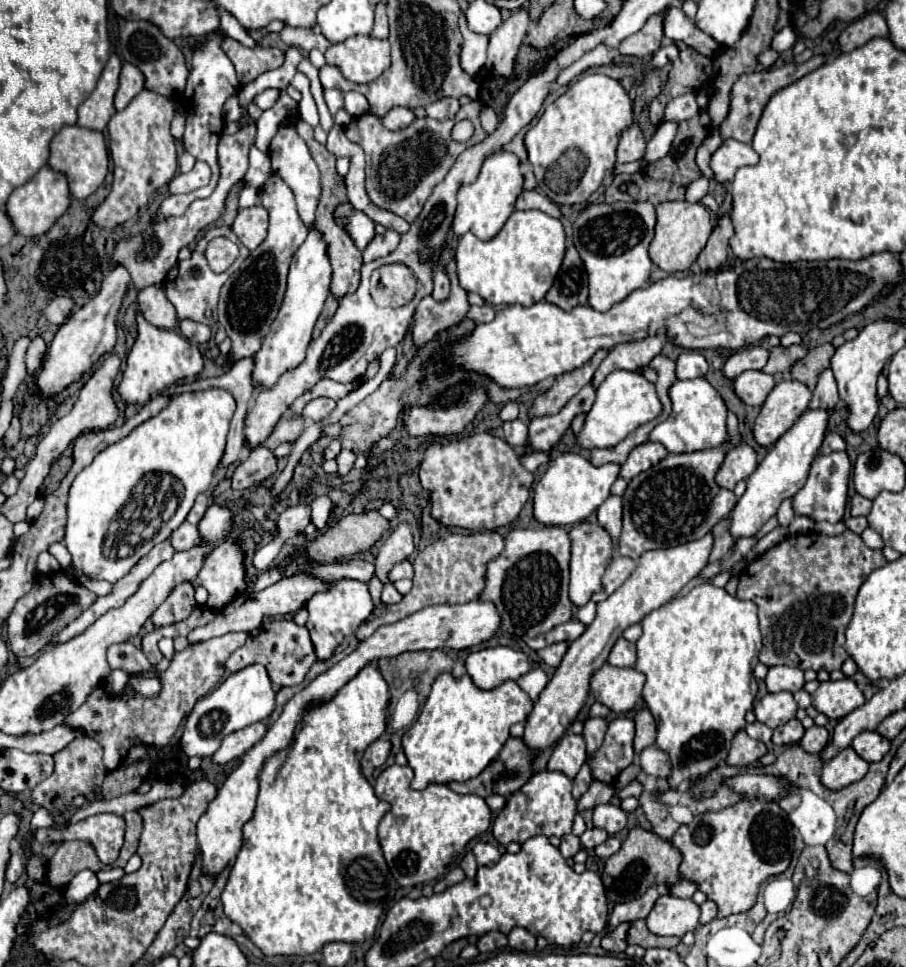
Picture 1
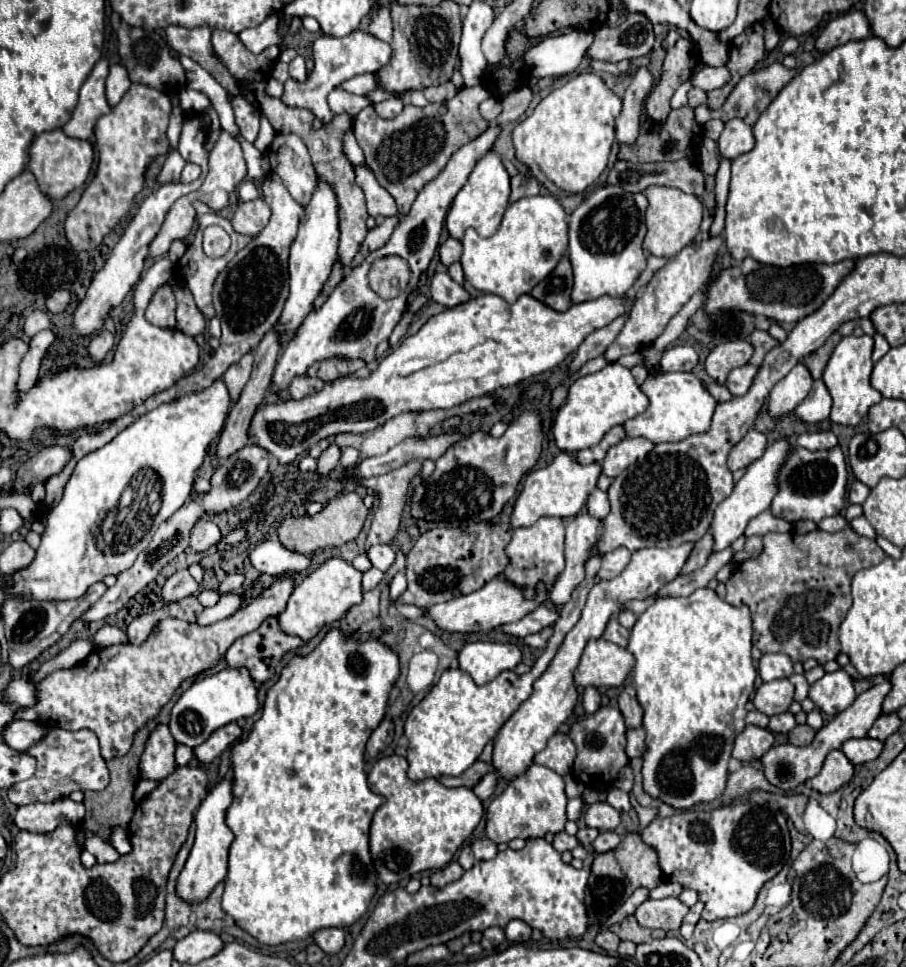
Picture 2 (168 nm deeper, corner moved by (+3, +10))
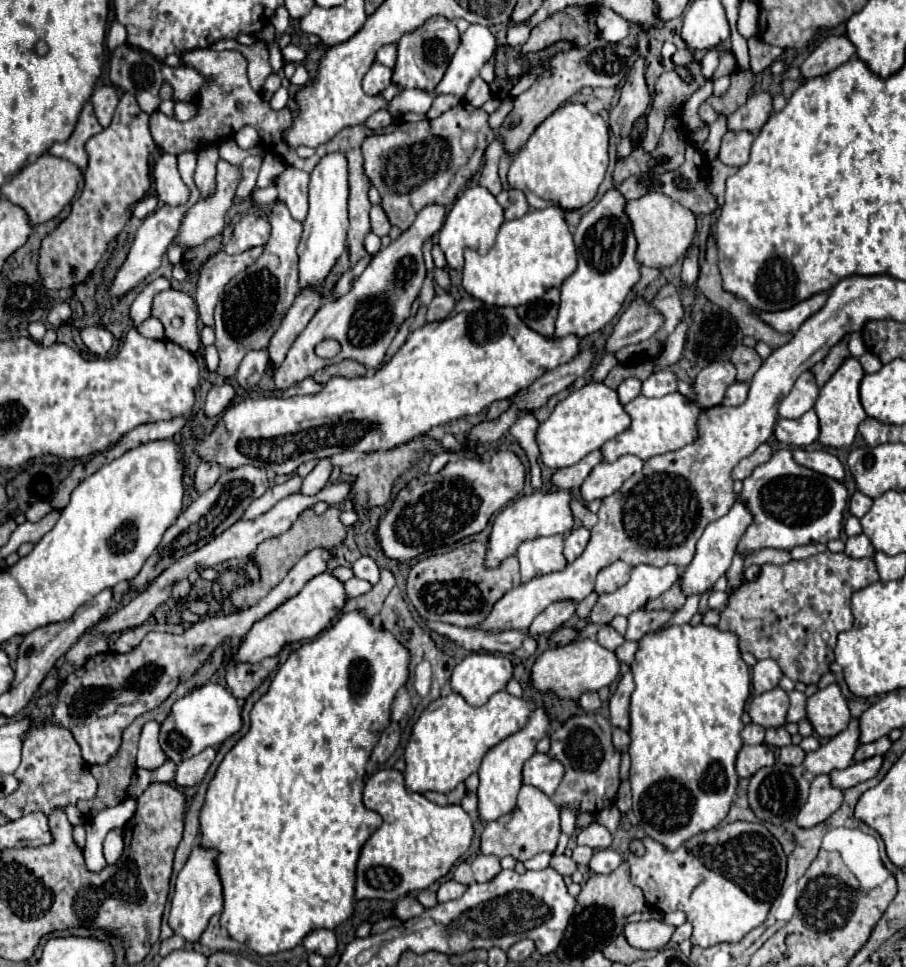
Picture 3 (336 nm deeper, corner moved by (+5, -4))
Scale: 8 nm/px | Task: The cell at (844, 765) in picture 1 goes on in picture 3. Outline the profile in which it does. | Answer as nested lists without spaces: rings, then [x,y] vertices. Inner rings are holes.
[[[828,774],[816,776],[810,786],[810,796],[796,816],[798,826],[810,828],[810,826],[824,822],[830,814],[834,814],[840,808],[842,796],[844,796],[844,792],[830,784]]]

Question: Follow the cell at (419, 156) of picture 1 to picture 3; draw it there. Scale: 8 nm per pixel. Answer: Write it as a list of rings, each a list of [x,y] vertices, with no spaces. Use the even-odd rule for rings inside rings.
[[[468,102],[462,104],[458,108],[444,112],[434,120],[400,122],[394,132],[372,134],[362,142],[366,176],[382,196],[382,208],[390,224],[398,226],[400,230],[410,228],[416,214],[426,204],[432,202],[440,202],[446,206],[452,204],[456,192],[466,184],[466,180],[478,168],[478,162],[486,146],[494,140],[494,134],[488,126],[488,114],[482,108],[474,108]],[[468,130],[478,140],[476,140],[476,148],[466,150],[466,158],[464,158],[462,134]],[[458,172],[460,172],[460,180],[454,180]]]

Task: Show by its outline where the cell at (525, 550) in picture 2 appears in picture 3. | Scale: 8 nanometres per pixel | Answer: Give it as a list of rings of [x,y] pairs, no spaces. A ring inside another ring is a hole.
[[[540,536],[534,540],[526,540],[518,546],[516,558],[520,562],[522,582],[530,582],[536,576],[560,572],[566,568],[566,558],[562,554],[564,538],[556,536]]]

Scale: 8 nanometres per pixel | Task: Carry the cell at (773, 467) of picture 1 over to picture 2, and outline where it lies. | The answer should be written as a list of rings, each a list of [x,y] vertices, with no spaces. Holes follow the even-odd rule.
[[[784,438],[780,442],[774,442],[766,448],[766,452],[762,454],[762,458],[758,458],[756,462],[752,462],[746,468],[746,474],[736,482],[732,494],[728,498],[724,498],[718,508],[714,510],[714,520],[712,520],[712,536],[714,536],[714,546],[712,552],[720,552],[724,548],[728,548],[736,538],[740,538],[744,534],[744,526],[758,514],[762,514],[764,510],[770,508],[772,498],[776,496],[776,470],[780,470],[780,462],[784,462],[784,454],[788,454],[788,450],[792,450],[790,442]]]

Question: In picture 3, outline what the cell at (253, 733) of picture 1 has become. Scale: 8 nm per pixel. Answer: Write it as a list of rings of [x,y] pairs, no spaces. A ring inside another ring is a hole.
[[[206,748],[202,750],[200,754],[188,758],[188,760],[182,760],[176,768],[176,776],[174,776],[174,782],[176,786],[180,788],[186,788],[186,786],[196,786],[202,782],[208,766],[212,764],[212,760],[216,758],[216,750],[214,748]]]

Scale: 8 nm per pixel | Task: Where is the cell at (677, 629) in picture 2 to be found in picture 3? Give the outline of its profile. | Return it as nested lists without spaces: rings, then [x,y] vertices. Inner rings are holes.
[[[682,624],[682,626],[668,626],[664,630],[660,628],[660,630],[648,632],[644,638],[638,640],[638,652],[636,652],[630,668],[632,668],[632,674],[634,674],[634,682],[636,682],[636,688],[632,692],[632,704],[630,704],[630,738],[632,738],[632,744],[628,748],[630,758],[632,758],[630,786],[632,786],[634,818],[636,818],[638,826],[650,838],[664,844],[668,850],[676,850],[680,844],[684,844],[688,838],[696,836],[698,832],[704,832],[704,830],[718,826],[726,818],[730,804],[736,798],[738,774],[734,770],[734,762],[736,762],[738,750],[742,748],[742,738],[740,738],[740,732],[744,728],[742,712],[744,712],[746,700],[750,696],[750,670],[748,670],[748,664],[740,656],[738,636],[734,632],[724,632],[724,630],[720,630],[716,626],[708,626],[708,624],[696,624],[696,626]]]

